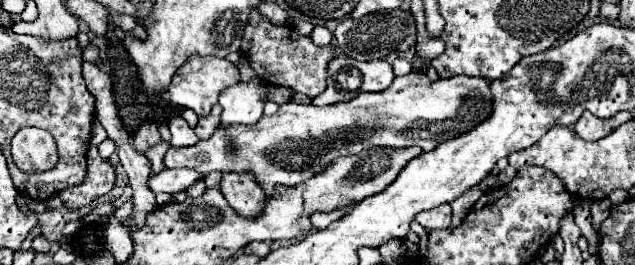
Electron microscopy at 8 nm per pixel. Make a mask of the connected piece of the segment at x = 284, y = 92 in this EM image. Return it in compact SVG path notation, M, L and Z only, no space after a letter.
M270 85L270 93L268 93L268 99L274 101L276 105L282 105L286 101L292 99L292 91L286 89L286 87L276 87L276 85Z

